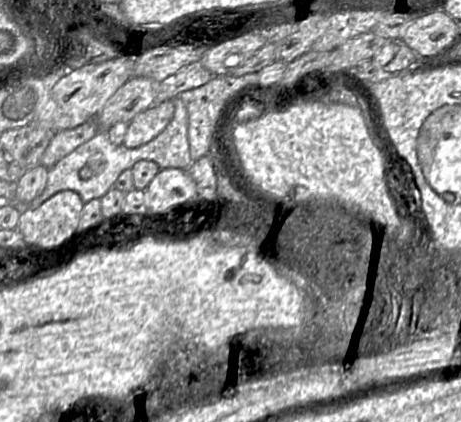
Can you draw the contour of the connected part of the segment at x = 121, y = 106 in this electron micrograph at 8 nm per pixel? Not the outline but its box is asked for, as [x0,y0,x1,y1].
[96,77,160,144]

